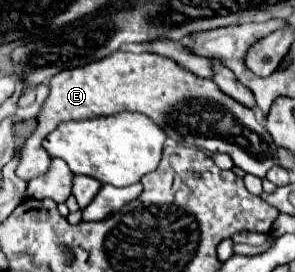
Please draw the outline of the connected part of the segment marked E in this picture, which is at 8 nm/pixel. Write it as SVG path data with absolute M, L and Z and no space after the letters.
M114 52L92 64L62 70L50 80L50 96L38 114L36 132L22 148L16 174L24 182L46 174L50 156L42 150L40 142L52 130L56 130L60 122L90 120L120 112L146 114L178 144L230 154L234 164L242 170L270 170L272 166L278 166L278 146L272 142L272 136L262 126L262 122L258 122L254 108L228 98L212 80L192 74L172 58L152 52Z

